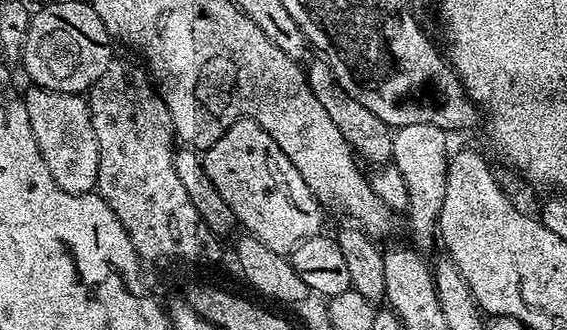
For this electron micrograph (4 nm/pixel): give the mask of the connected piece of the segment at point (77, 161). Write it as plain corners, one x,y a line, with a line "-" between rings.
35,87
23,90
22,96
30,119
30,131
34,131
34,143
38,143
38,151
42,159
46,159
46,167
50,167
50,175
54,175
54,183
67,193
93,192
98,179
100,152
87,100
79,93
59,93

